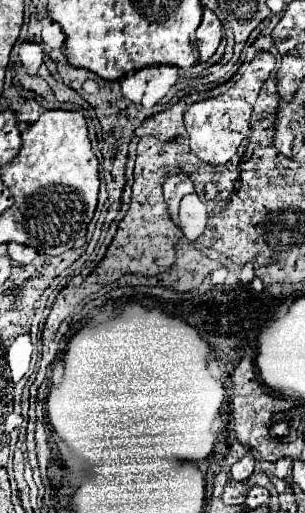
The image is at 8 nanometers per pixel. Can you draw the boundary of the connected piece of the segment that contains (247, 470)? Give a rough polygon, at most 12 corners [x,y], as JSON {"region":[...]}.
{"region":[[248,452],[230,474],[236,482],[246,482],[254,472],[254,458]]}

